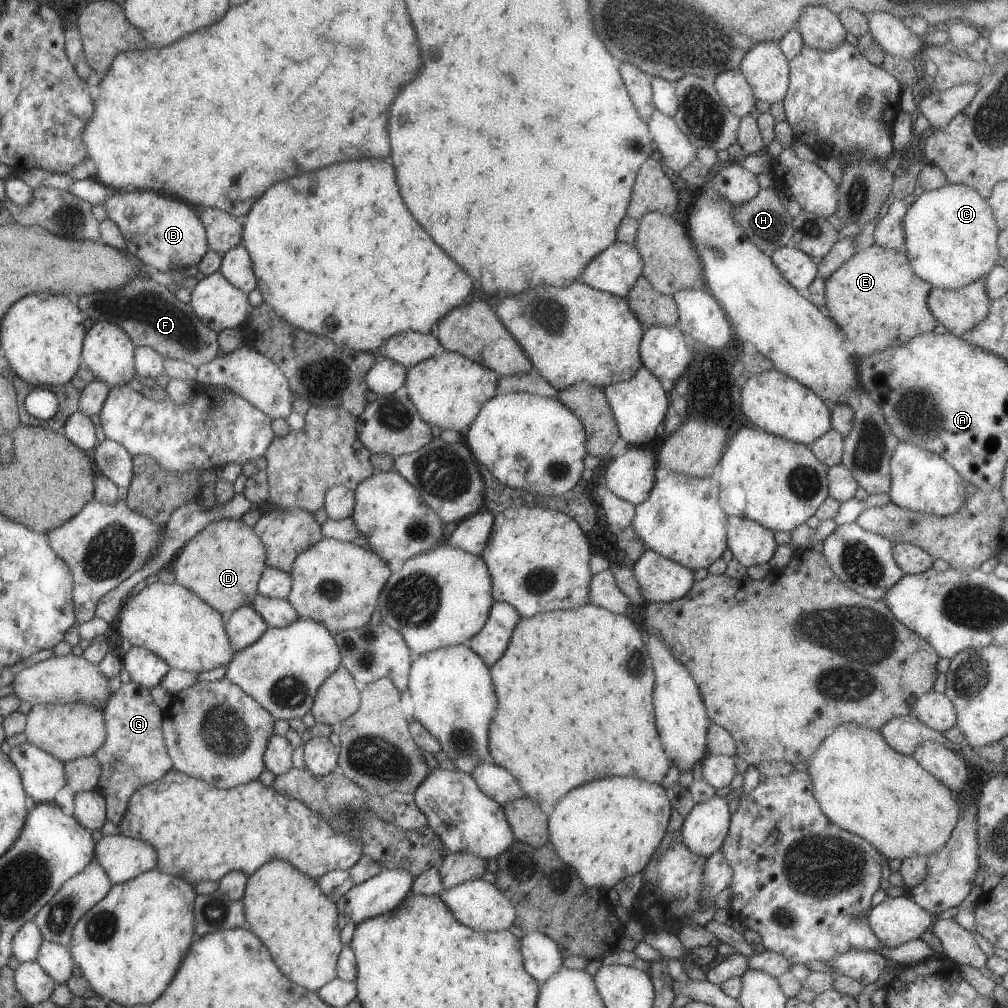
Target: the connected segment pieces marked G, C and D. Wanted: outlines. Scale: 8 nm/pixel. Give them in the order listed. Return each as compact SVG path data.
M134 681L122 683L120 688L111 694L104 708L107 737L104 744L93 754L102 765L100 780L94 789L104 797L107 804L107 817L110 822L118 824L126 814L131 796L144 785L161 779L168 771L173 770L173 762L168 754L163 735L163 722L166 711L152 699L150 690L136 684Z
M947 184L934 191L924 191L920 198L909 206L903 218L907 257L916 276L928 281L933 287L946 290L962 289L974 281L984 280L999 262L999 226L995 222L992 207L974 188Z
M242 519L212 520L195 533L170 564L175 582L195 592L220 614L229 615L244 605L253 605L259 580L267 567L267 548Z

